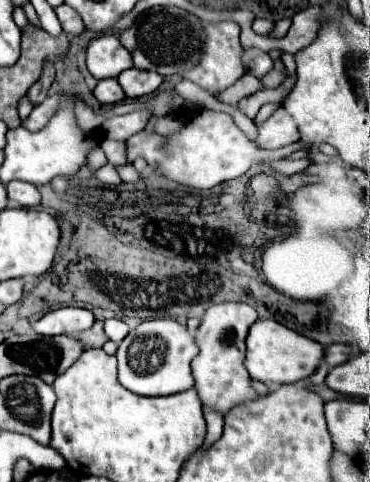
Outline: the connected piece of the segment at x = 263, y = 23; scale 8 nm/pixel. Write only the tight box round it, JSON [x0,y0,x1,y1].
[253,19,275,37]

